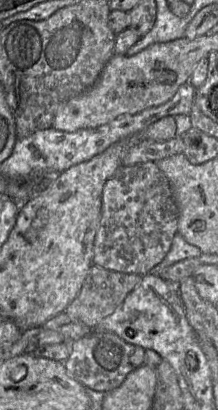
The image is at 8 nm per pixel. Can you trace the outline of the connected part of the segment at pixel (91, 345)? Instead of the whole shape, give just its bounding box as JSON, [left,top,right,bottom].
[64,330,145,392]

